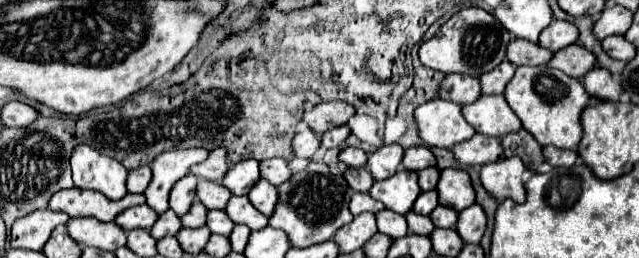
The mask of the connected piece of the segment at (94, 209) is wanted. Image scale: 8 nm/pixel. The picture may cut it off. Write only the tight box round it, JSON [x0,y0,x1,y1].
[50,190,144,222]

